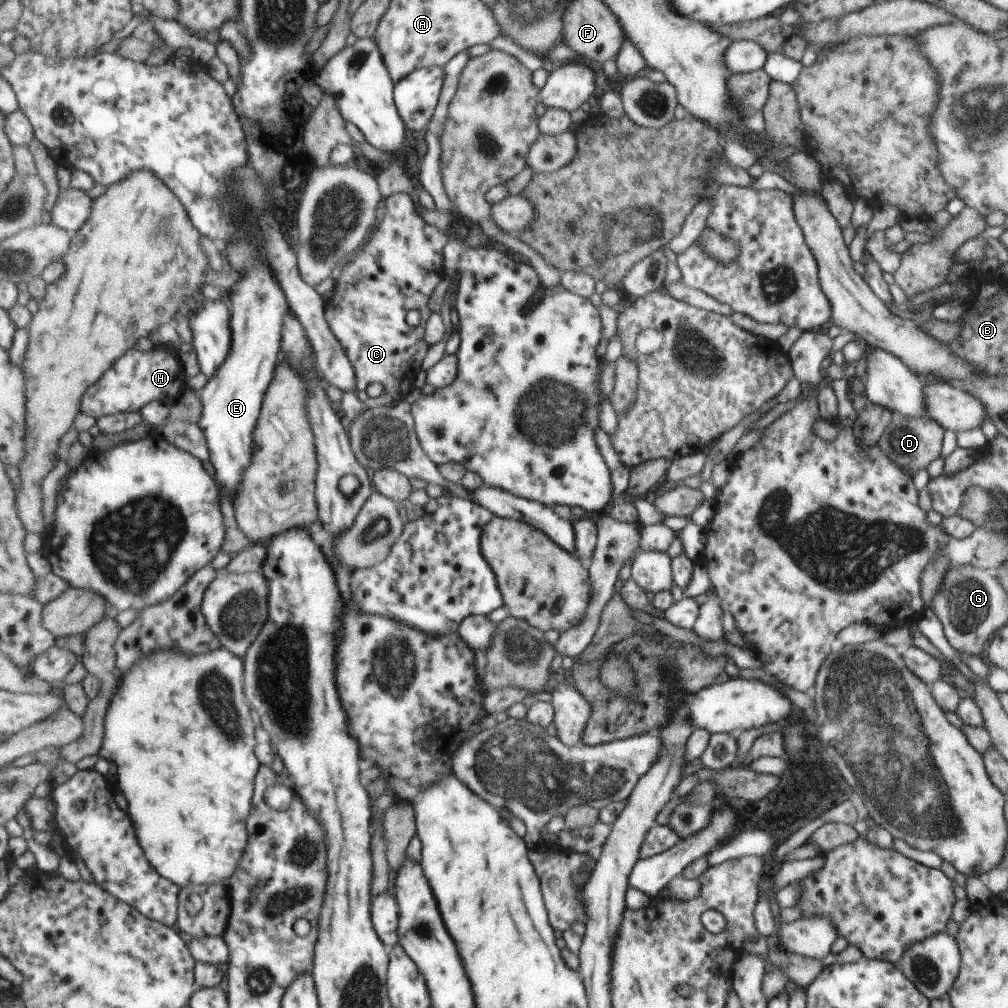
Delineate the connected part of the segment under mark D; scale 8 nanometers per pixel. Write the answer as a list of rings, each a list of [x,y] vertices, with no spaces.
[[[893,413],[891,422],[885,426],[877,446],[897,468],[905,470],[909,475],[914,475],[913,470],[921,470],[931,460],[939,457],[939,446],[942,446],[941,434],[944,434],[943,426],[928,416],[905,418],[901,414]]]

